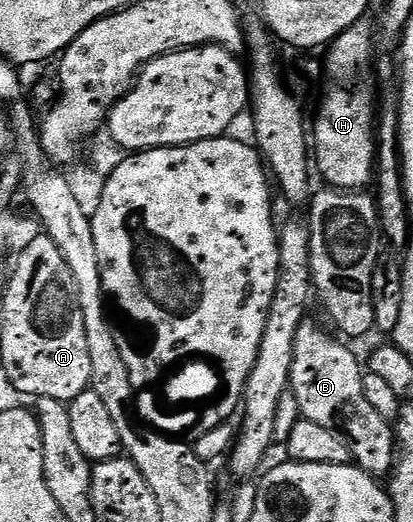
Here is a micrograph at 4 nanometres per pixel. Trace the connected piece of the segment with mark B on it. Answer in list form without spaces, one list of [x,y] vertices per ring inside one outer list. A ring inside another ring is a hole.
[[[312,319],[298,327],[298,335],[294,335],[294,363],[288,380],[290,390],[298,401],[303,420],[326,427],[326,431],[350,451],[352,461],[365,473],[377,479],[387,478],[394,464],[393,426],[366,400],[361,358],[359,361],[343,345],[345,342],[336,337],[315,325]]]

